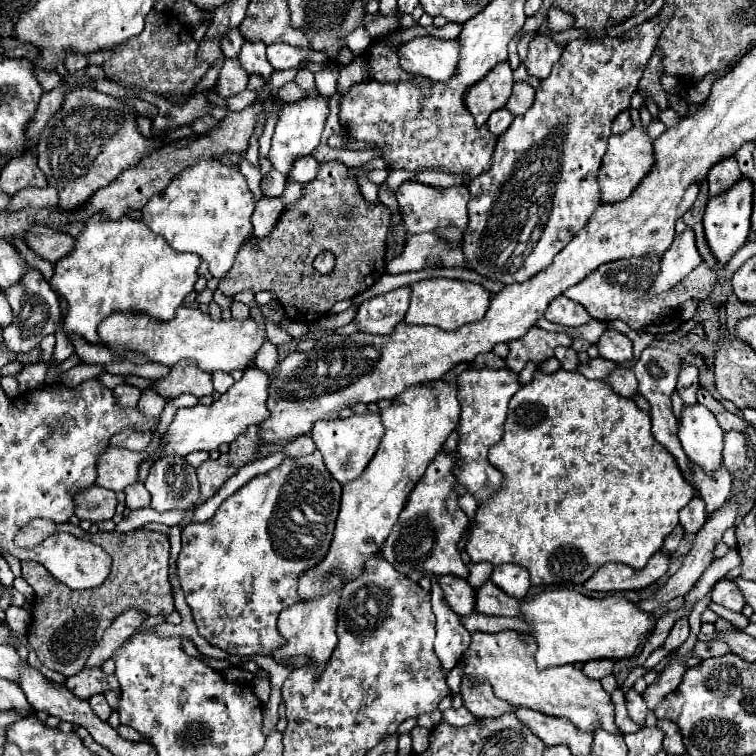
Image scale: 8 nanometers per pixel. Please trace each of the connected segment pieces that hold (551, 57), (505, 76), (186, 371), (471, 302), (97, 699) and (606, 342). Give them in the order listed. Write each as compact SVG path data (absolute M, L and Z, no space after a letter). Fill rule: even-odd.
M537 35L529 43L529 53L527 53L527 59L523 61L529 75L537 79L549 77L553 63L557 63L561 57L561 51L563 47L557 45L553 39L549 39L547 35Z
M499 63L483 81L475 83L467 93L465 93L465 103L467 109L473 113L475 123L481 127L487 123L489 115L497 109L503 109L507 105L507 99L511 97L511 87L513 87L513 69L509 63Z
M179 361L171 367L169 375L149 381L147 389L157 391L163 399L173 399L183 393L191 393L195 397L205 397L213 393L211 373L201 371L193 361Z
M423 279L409 285L411 287L411 303L405 313L407 325L435 325L441 329L459 329L465 323L473 323L483 319L489 309L489 291L477 283L461 281L461 279Z
M93 695L93 697L89 699L89 705L91 705L93 713L95 713L101 721L107 721L109 715L113 713L113 709L109 707L109 703L107 703L107 699L105 699L103 695Z
M607 329L601 335L597 347L599 347L599 357L603 357L603 359L615 361L615 363L625 363L625 361L633 359L631 339L615 329Z

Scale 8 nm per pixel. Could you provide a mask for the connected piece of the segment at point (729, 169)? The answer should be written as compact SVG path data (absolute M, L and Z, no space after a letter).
M727 157L723 161L719 161L719 165L713 165L711 171L707 173L707 183L709 183L709 195L717 195L725 189L729 189L737 179L741 177L739 165L735 157Z

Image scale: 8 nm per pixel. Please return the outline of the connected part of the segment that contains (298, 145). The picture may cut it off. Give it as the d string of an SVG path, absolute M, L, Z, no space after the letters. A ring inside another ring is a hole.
M319 95L319 97L305 97L297 103L285 105L279 113L279 121L271 139L271 151L269 151L269 161L273 163L273 167L283 173L289 175L293 169L293 163L299 157L307 157L313 153L313 149L319 145L321 133L323 133L323 125L325 119L329 115L329 107L327 107L327 97Z

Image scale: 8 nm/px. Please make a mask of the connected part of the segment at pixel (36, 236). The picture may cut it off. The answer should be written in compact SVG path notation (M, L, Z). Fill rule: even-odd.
M35 225L31 233L27 233L27 245L31 251L35 251L41 259L57 263L61 257L65 257L73 249L73 237L63 231L53 231L43 225Z

